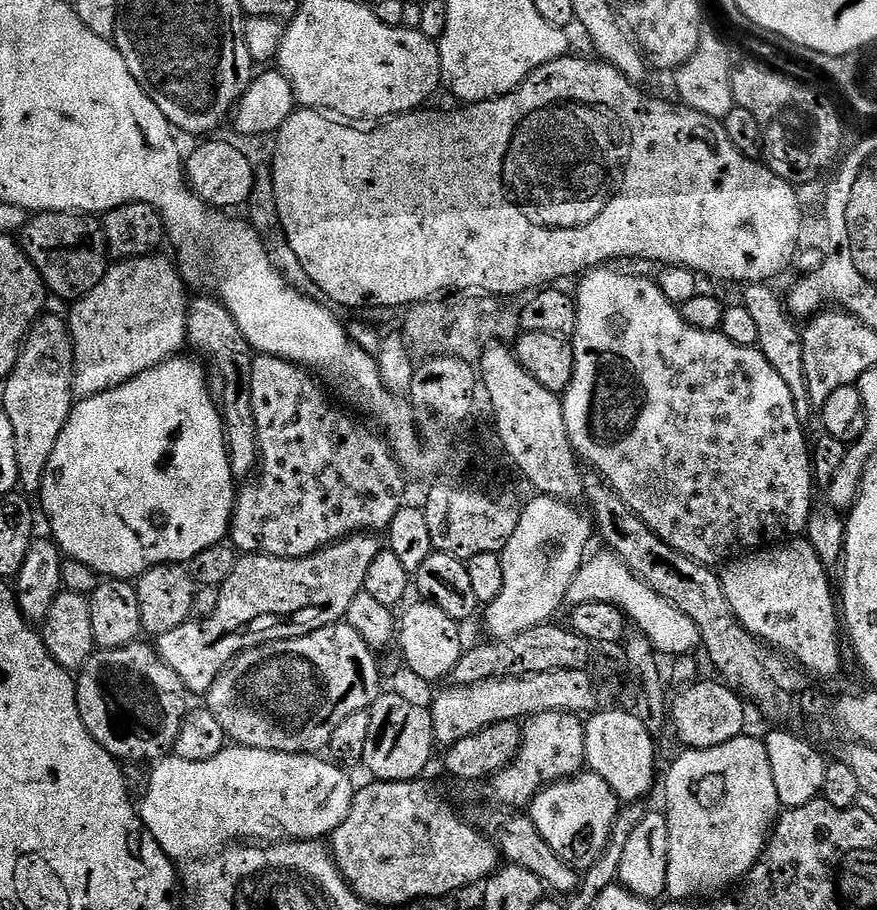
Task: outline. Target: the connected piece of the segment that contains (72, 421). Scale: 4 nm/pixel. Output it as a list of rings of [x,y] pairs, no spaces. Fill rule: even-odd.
[[[180,359],[163,360],[158,366],[138,374],[133,380],[127,380],[125,384],[99,392],[97,396],[83,397],[68,415],[66,426],[62,434],[58,434],[58,442],[54,445],[54,454],[50,454],[50,462],[46,466],[38,499],[44,503],[44,512],[48,515],[49,526],[52,527],[51,539],[55,540],[67,559],[77,560],[90,566],[90,570],[94,570],[101,578],[135,581],[150,569],[157,568],[159,564],[187,565],[204,550],[223,545],[229,535],[232,511],[236,508],[238,484],[232,479],[230,470],[228,443],[224,437],[224,420],[220,416],[216,401],[212,399],[212,389],[208,387],[205,365],[195,359],[194,361]]]

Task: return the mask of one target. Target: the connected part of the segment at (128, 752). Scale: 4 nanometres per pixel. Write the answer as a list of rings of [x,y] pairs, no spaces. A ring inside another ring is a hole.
[[[137,642],[127,644],[124,648],[105,648],[92,653],[86,666],[80,669],[75,677],[76,701],[82,714],[86,730],[99,742],[106,751],[115,756],[117,761],[152,760],[159,762],[173,751],[179,730],[185,717],[190,712],[188,699],[190,693],[184,687],[182,678],[162,662],[159,652],[151,643]]]

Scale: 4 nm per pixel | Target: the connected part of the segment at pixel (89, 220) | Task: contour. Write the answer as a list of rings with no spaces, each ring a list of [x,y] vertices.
[[[41,212],[33,215],[18,233],[21,248],[30,262],[44,279],[44,287],[49,293],[61,296],[67,302],[75,302],[102,278],[110,267],[108,244],[104,241],[104,229],[99,219],[88,214],[70,212]]]

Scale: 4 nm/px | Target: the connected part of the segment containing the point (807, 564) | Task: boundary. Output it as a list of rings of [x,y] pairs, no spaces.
[[[797,538],[733,558],[723,565],[719,573],[726,602],[730,602],[730,610],[735,614],[737,622],[751,636],[763,640],[769,648],[774,648],[777,652],[791,658],[813,677],[836,676],[840,672],[842,620],[838,615],[838,600],[834,595],[834,584],[828,581],[828,576],[830,576],[829,569],[822,566],[814,546],[810,546],[806,538]]]

